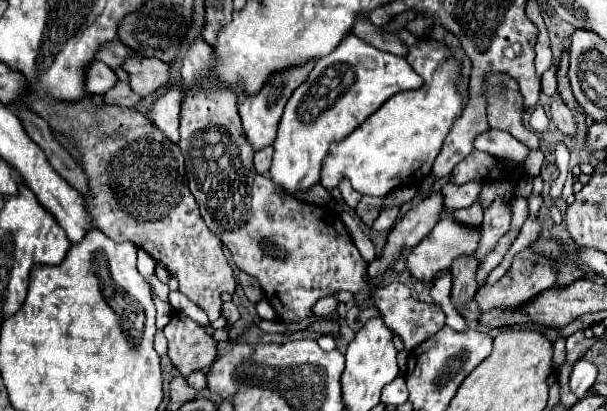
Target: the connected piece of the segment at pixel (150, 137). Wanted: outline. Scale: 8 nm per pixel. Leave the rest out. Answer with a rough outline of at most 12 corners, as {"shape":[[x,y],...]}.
{"shape":[[31,108],[81,156],[93,226],[215,322],[235,278],[185,162],[141,112]]}

